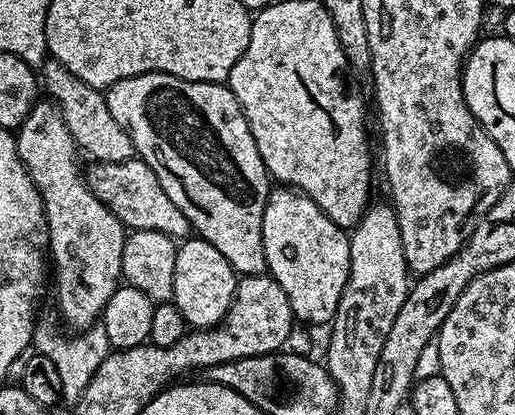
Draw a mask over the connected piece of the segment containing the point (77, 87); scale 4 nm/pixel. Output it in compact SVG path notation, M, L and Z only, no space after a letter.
M51 59L45 60L38 77L42 82L43 92L45 89L49 93L45 94L50 98L52 104L57 105L60 109L60 114L70 135L76 140L77 150L83 151L85 154L88 152L93 157L91 160L96 163L101 161L122 163L133 160L136 152L134 143L130 139L130 135L126 135L126 131L122 131L122 127L114 119L114 115L110 115L108 98L101 90L78 79L78 75L71 73L62 63Z

